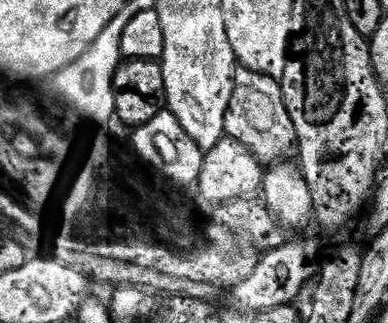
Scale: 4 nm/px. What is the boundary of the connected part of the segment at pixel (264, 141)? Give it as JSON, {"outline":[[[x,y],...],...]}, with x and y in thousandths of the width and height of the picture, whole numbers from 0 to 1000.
{"outline":[[[624,207],[601,217],[601,279],[595,319],[585,331],[580,424],[626,443],[626,455],[637,455],[637,467],[647,467],[647,480],[657,480],[683,517],[716,508],[742,489],[735,483],[745,471],[765,461],[760,381],[740,344],[716,241]]]}

